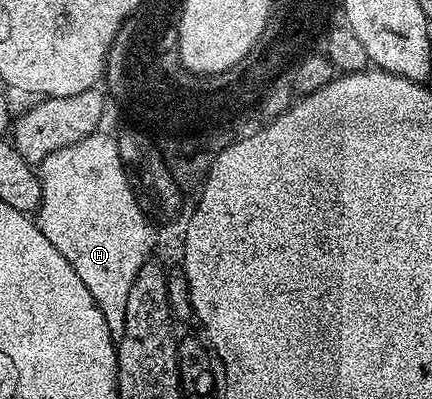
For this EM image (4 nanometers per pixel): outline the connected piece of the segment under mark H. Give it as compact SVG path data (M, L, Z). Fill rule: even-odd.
M108 132L90 133L67 147L59 147L59 151L51 151L47 159L39 162L39 176L41 207L35 214L37 224L91 291L99 311L103 311L103 319L107 319L109 334L121 333L121 317L125 317L127 311L131 285L145 262L150 260L148 249L152 236L139 212L137 200L130 194L131 187L127 187L118 138Z

